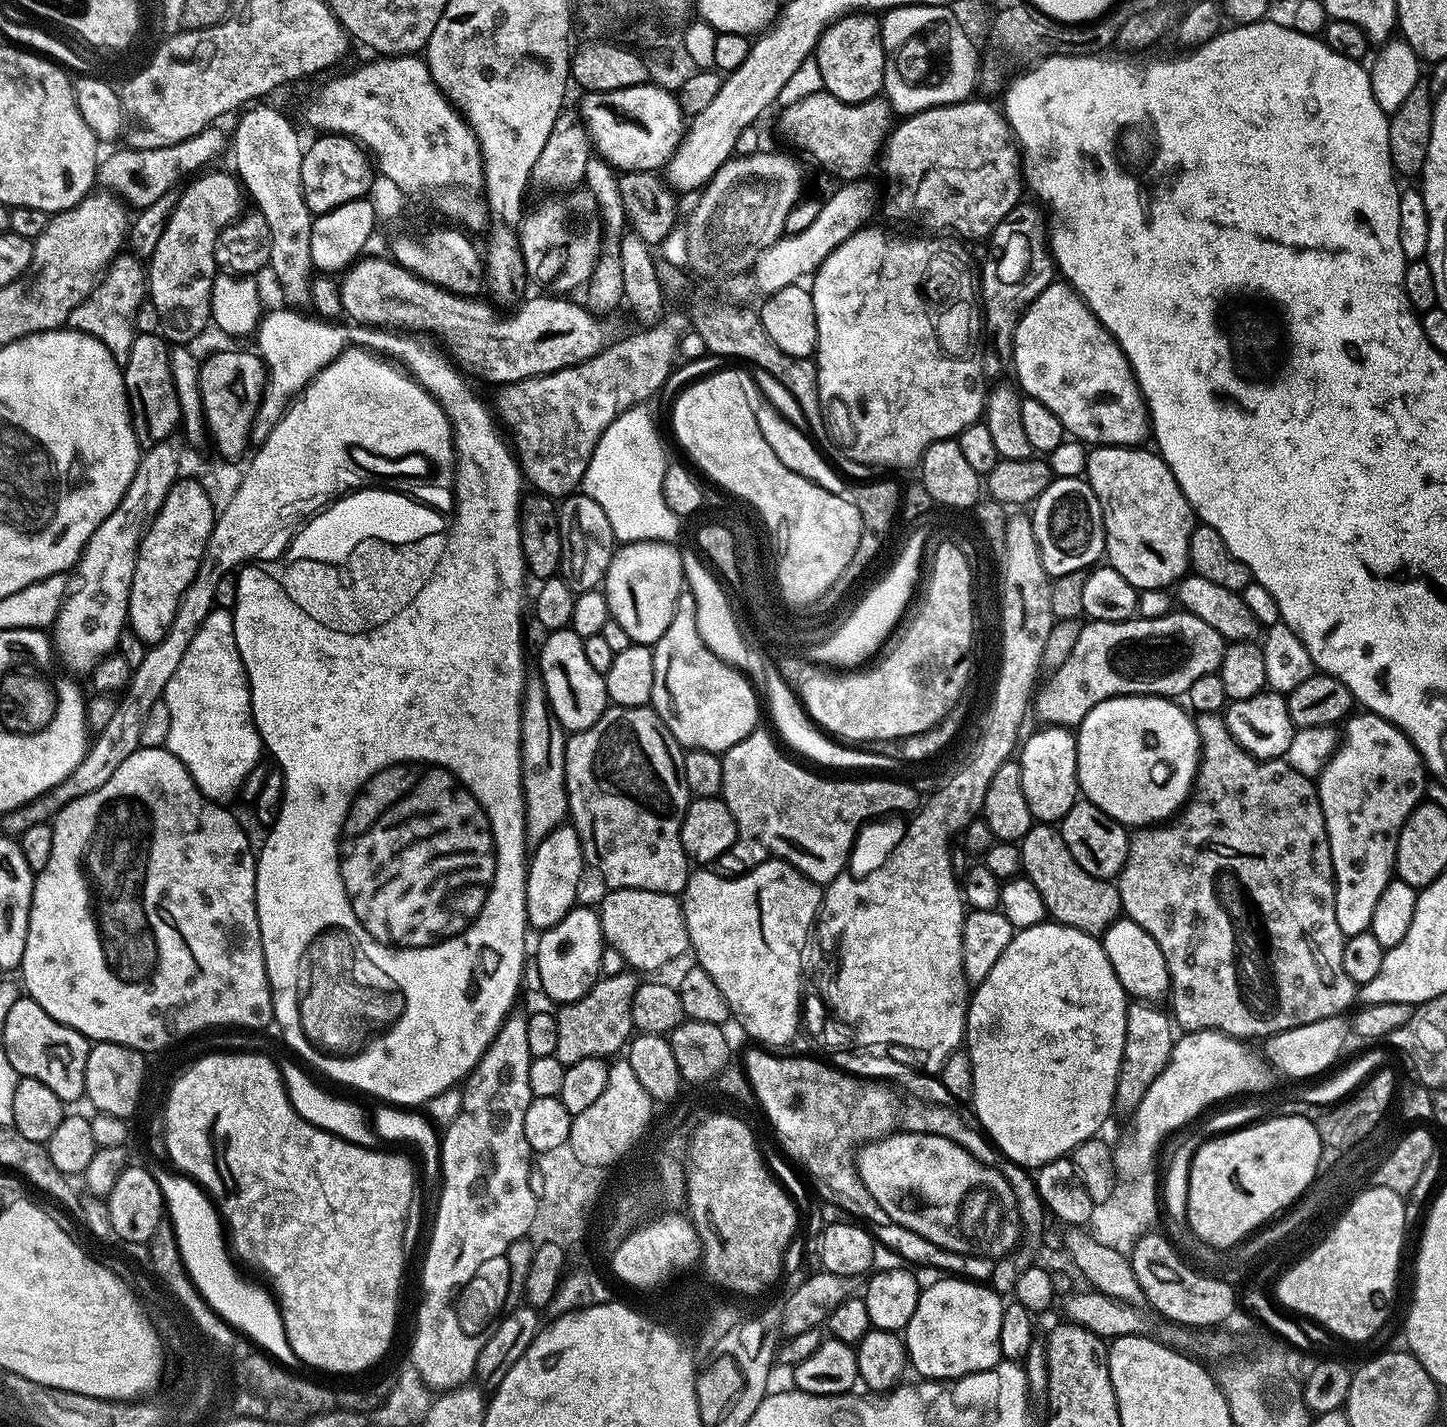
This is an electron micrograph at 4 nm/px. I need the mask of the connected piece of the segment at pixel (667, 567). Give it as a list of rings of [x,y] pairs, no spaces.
[[[643,540],[633,544],[621,543],[613,551],[602,581],[602,591],[608,603],[609,617],[630,634],[634,644],[655,646],[674,618],[676,603],[686,588],[682,552],[676,546],[663,540]]]

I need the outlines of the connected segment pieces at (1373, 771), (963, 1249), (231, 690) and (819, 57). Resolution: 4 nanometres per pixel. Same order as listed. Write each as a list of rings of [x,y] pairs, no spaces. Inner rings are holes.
[[[1360,710],[1347,717],[1343,728],[1342,743],[1320,771],[1318,791],[1322,814],[1326,818],[1326,834],[1330,838],[1330,854],[1334,862],[1334,914],[1338,914],[1338,930],[1342,930],[1347,938],[1369,931],[1372,927],[1374,905],[1378,903],[1378,898],[1382,898],[1382,890],[1386,890],[1386,886],[1394,878],[1396,847],[1402,826],[1406,818],[1410,818],[1412,811],[1425,799],[1426,769],[1424,759],[1420,757],[1410,738],[1406,738],[1402,730],[1398,730],[1381,716]]]
[[[896,1132],[863,1145],[856,1157],[856,1169],[877,1208],[881,1208],[891,1223],[914,1230],[940,1248],[961,1252],[964,1256],[996,1257],[1011,1253],[1017,1247],[1016,1238],[1018,1242],[1022,1231],[1011,1186],[999,1167],[991,1168],[988,1162],[975,1160],[965,1148],[950,1142],[950,1138],[925,1132]]]
[[[217,607],[200,624],[182,655],[178,668],[171,675],[164,688],[162,701],[170,716],[169,736],[166,743],[168,751],[186,766],[190,778],[198,790],[209,800],[228,802],[235,792],[244,787],[245,780],[252,775],[254,766],[261,763],[262,745],[256,723],[252,717],[252,703],[248,689],[248,676],[244,672],[244,663],[238,654],[234,638],[232,613],[227,608]]]
[[[858,12],[843,16],[825,28],[816,44],[814,58],[818,62],[818,70],[822,74],[823,91],[829,92],[847,104],[861,104],[867,100],[877,99],[884,87],[884,43],[880,37],[880,20],[867,12]]]

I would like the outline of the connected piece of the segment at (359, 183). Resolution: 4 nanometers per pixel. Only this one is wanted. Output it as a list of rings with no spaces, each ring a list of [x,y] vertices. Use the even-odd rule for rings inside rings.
[[[320,134],[312,145],[304,148],[302,158],[302,194],[306,198],[306,206],[313,214],[319,214],[334,210],[346,202],[365,199],[372,188],[372,172],[374,173],[374,164],[369,153],[351,136]]]

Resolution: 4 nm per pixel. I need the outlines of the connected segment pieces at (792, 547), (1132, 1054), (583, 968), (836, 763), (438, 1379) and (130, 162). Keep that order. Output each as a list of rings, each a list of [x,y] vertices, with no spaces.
[[[716,372],[697,384],[692,384],[676,400],[672,408],[672,428],[676,431],[676,440],[688,451],[691,463],[708,469],[716,479],[723,481],[728,488],[751,497],[755,504],[763,509],[764,516],[772,528],[776,528],[783,549],[783,564],[779,564],[779,576],[784,592],[791,600],[812,600],[824,588],[830,590],[834,582],[850,564],[858,548],[863,523],[853,501],[846,495],[839,496],[831,487],[824,488],[814,481],[808,481],[801,474],[796,474],[774,454],[769,443],[762,438],[758,430],[758,418],[754,400],[744,400],[747,392],[740,392],[742,375],[737,372]]]
[[[1146,1002],[1131,1003],[1127,1010],[1126,1042],[1123,1043],[1123,1060],[1120,1063],[1118,1082],[1115,1084],[1115,1102],[1113,1109],[1119,1112],[1133,1113],[1140,1104],[1150,1083],[1165,1068],[1172,1052],[1174,1035],[1173,1023],[1169,1015]]]
[[[595,907],[571,908],[562,922],[543,929],[539,936],[540,941],[536,944],[536,976],[540,979],[541,990],[550,999],[556,1000],[557,1005],[581,1000],[602,976],[600,963],[606,941],[602,934],[599,911]]]
[[[768,662],[765,666],[765,682],[762,685],[762,692],[764,691],[768,695],[768,708],[766,704],[766,712],[772,715],[772,720],[776,723],[775,731],[780,731],[779,739],[789,744],[794,751],[797,752],[797,757],[803,758],[805,761],[813,760],[816,764],[821,764],[824,768],[888,768],[892,764],[892,760],[888,756],[879,756],[876,752],[859,752],[859,747],[849,746],[847,743],[841,742],[839,739],[833,738],[829,733],[821,730],[817,725],[812,723],[812,719],[808,717],[808,713],[805,712],[803,704],[800,703],[800,697],[795,691],[784,681],[785,673],[781,669],[777,668],[775,663]]]
[[[519,1010],[504,1017],[504,1025],[490,1042],[475,1068],[462,1084],[461,1110],[443,1129],[440,1140],[440,1171],[444,1189],[436,1204],[436,1221],[432,1224],[432,1241],[424,1256],[423,1296],[416,1314],[416,1328],[410,1346],[409,1363],[418,1370],[425,1386],[436,1394],[467,1385],[475,1375],[475,1363],[488,1344],[493,1329],[470,1335],[464,1332],[454,1304],[454,1293],[474,1278],[492,1258],[505,1255],[514,1242],[525,1239],[534,1220],[537,1197],[530,1190],[528,1175],[534,1168],[534,1153],[526,1142],[526,1110],[532,1101],[530,1090],[530,1041],[526,1038],[527,1015]]]
[[[220,126],[203,128],[198,134],[178,142],[174,146],[162,146],[154,150],[142,150],[141,148],[129,148],[121,146],[117,152],[112,152],[108,157],[101,159],[98,164],[98,184],[101,189],[115,194],[125,205],[139,210],[158,202],[177,186],[176,179],[180,175],[197,173],[208,164],[220,150],[226,146],[226,132]]]

